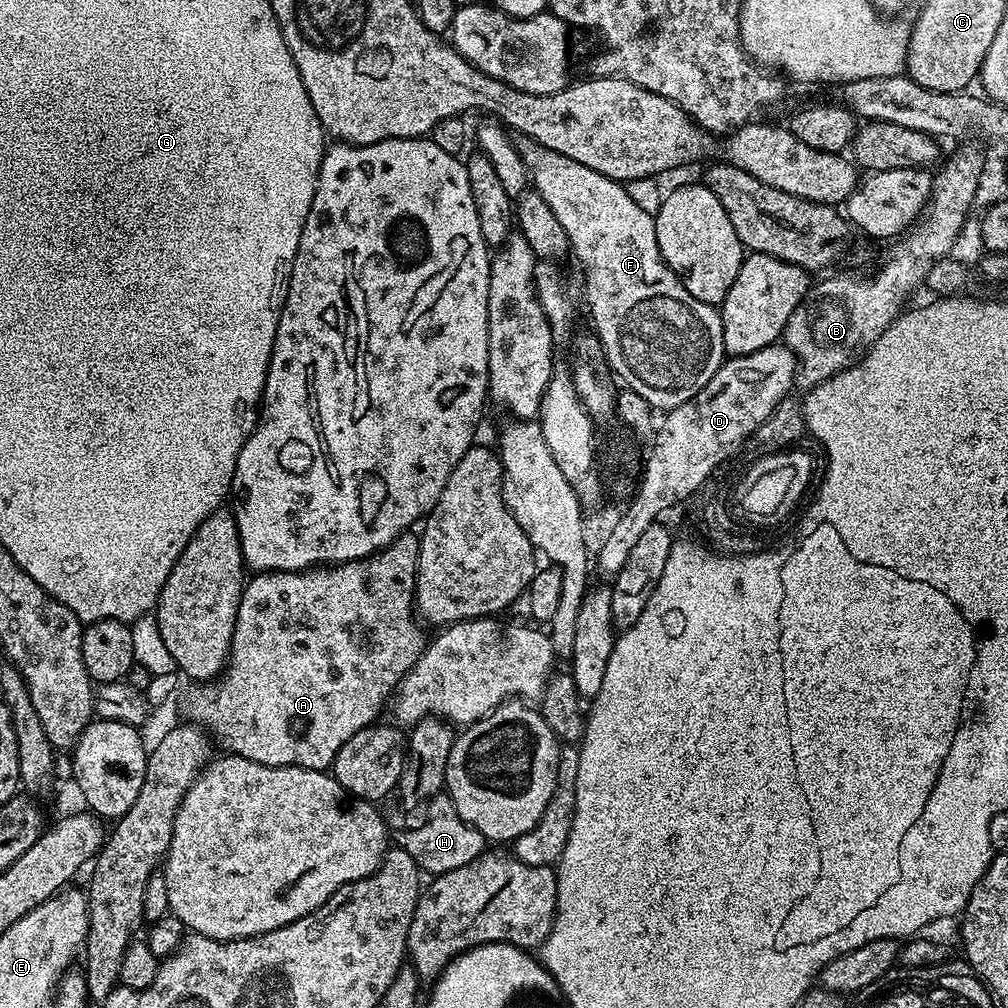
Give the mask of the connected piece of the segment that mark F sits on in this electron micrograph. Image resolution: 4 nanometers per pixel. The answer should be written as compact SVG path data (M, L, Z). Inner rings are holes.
M516 140L516 149L528 167L530 184L535 192L546 198L546 206L554 210L562 230L566 230L571 255L584 267L588 283L588 308L592 311L594 334L604 347L605 361L617 377L625 380L631 391L637 392L653 410L677 408L695 400L710 378L726 359L722 342L722 322L719 311L706 302L698 302L686 286L670 270L658 250L655 215L647 213L627 194L618 180L598 174L562 154L552 152L534 140Z

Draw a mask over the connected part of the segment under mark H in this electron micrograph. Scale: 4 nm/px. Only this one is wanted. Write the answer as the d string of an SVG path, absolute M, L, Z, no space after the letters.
M441 794L432 797L423 806L417 807L404 821L400 824L400 829L395 829L394 840L399 847L407 850L408 853L414 858L414 862L425 873L439 874L441 872L449 872L450 870L458 870L458 866L466 866L470 862L474 862L478 857L485 855L486 841L483 834L474 826L470 826L458 814L458 810L454 806L451 796Z

